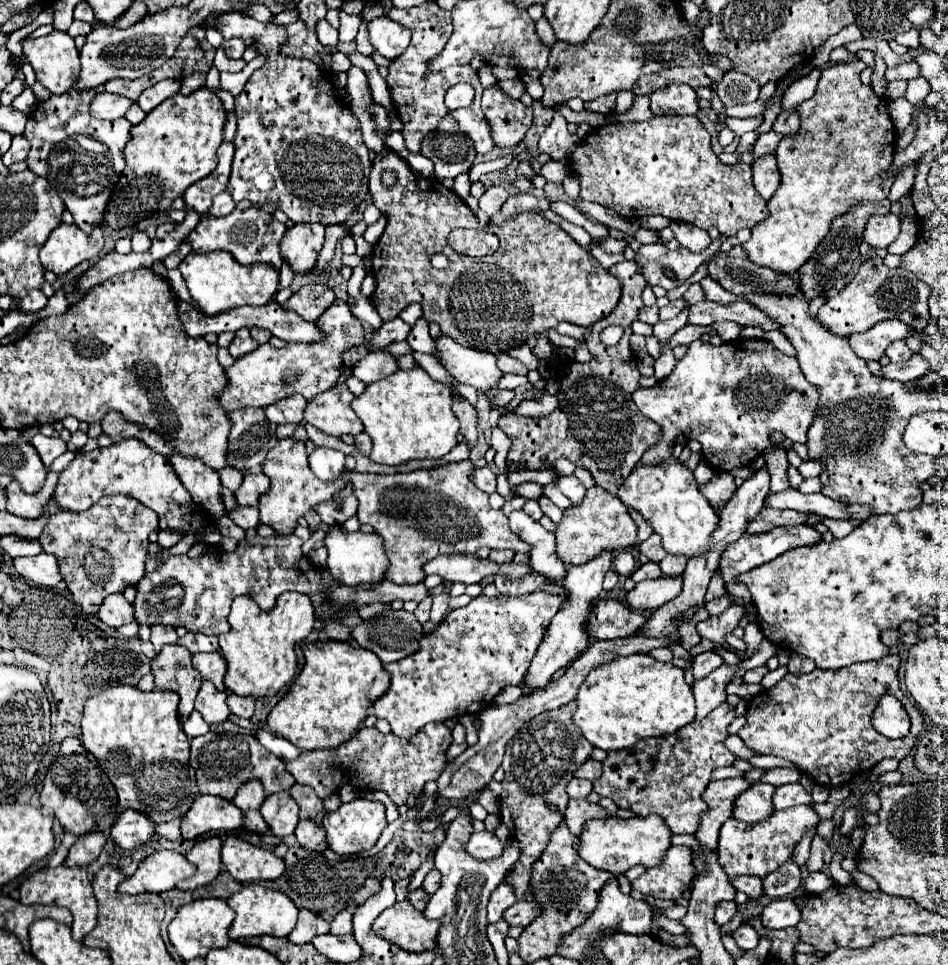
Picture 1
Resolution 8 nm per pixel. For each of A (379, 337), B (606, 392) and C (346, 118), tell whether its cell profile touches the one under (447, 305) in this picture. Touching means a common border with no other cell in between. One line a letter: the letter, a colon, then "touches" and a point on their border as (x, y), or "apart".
A: touches (391, 319)
B: touches (618, 300)
C: touches (368, 178)

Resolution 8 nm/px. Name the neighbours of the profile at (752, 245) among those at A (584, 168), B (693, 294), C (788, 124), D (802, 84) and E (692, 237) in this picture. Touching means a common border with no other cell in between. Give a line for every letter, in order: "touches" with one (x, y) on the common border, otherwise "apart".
A: touches (763, 219)
B: apart
C: touches (798, 128)
D: touches (814, 90)
E: apart

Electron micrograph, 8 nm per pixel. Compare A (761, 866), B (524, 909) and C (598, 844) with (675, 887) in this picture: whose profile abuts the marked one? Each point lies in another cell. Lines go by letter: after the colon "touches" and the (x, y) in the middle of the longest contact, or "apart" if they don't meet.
A: apart
B: apart
C: touches (663, 860)

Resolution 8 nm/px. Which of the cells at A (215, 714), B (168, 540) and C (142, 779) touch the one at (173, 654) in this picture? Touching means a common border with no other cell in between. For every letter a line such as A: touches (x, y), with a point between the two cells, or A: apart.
A: touches (196, 694)
B: apart
C: touches (176, 693)

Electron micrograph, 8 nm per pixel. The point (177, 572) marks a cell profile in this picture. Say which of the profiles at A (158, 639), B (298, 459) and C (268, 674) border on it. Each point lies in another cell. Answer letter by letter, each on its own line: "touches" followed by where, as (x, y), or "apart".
A: touches (163, 624)
B: touches (286, 534)
C: touches (271, 609)

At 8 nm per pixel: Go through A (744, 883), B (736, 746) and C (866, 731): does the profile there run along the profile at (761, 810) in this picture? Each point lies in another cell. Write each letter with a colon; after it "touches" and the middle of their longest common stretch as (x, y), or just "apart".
A: apart
B: apart
C: apart

